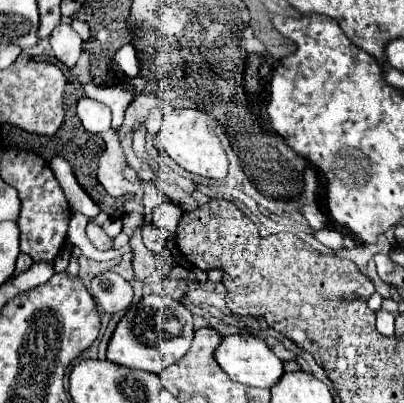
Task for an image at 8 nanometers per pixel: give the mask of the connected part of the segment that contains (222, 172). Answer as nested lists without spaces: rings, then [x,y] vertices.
[[[184,108],[172,110],[164,116],[164,124],[160,132],[154,136],[154,146],[164,154],[168,154],[184,170],[198,176],[222,180],[228,174],[228,158],[216,136],[216,124],[218,122],[202,110],[184,110]]]

